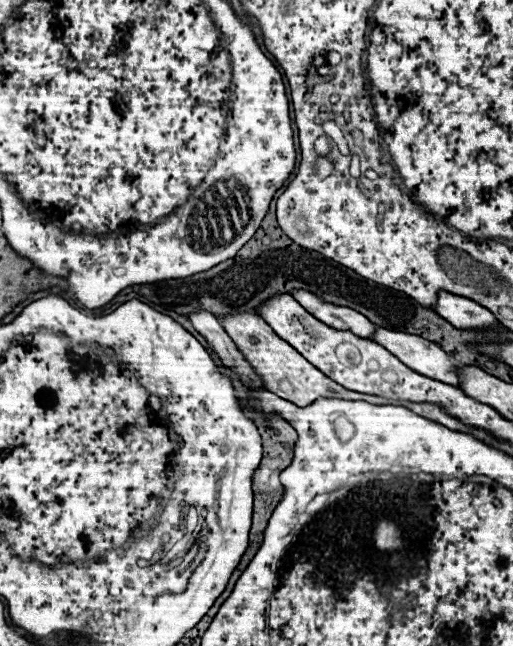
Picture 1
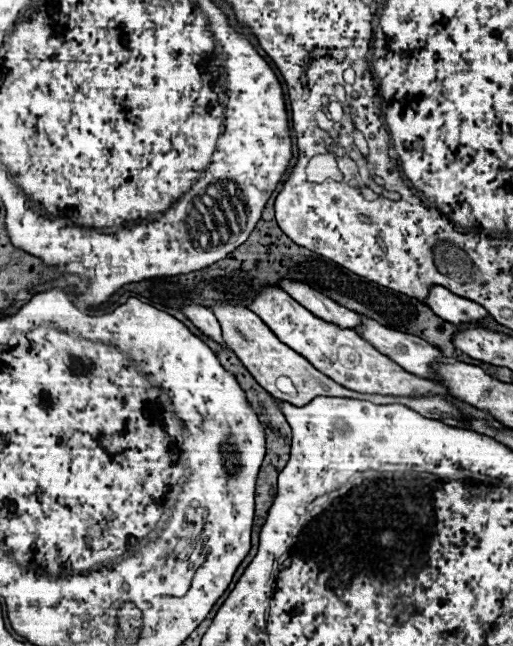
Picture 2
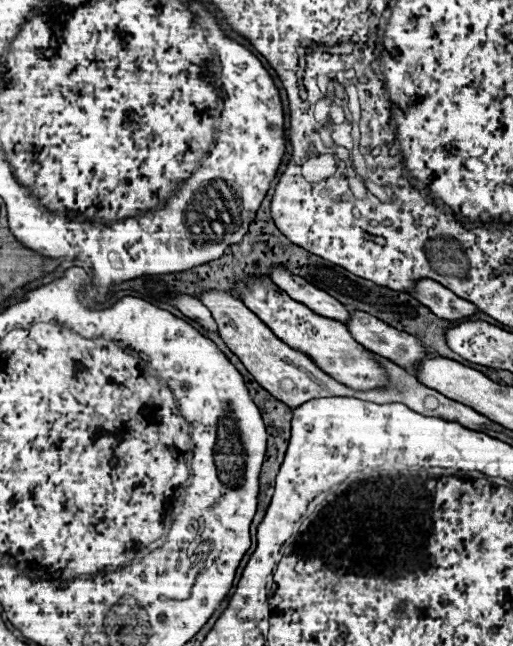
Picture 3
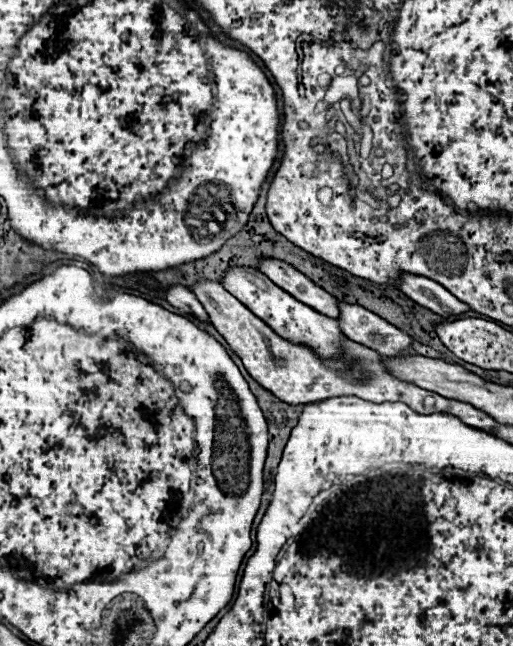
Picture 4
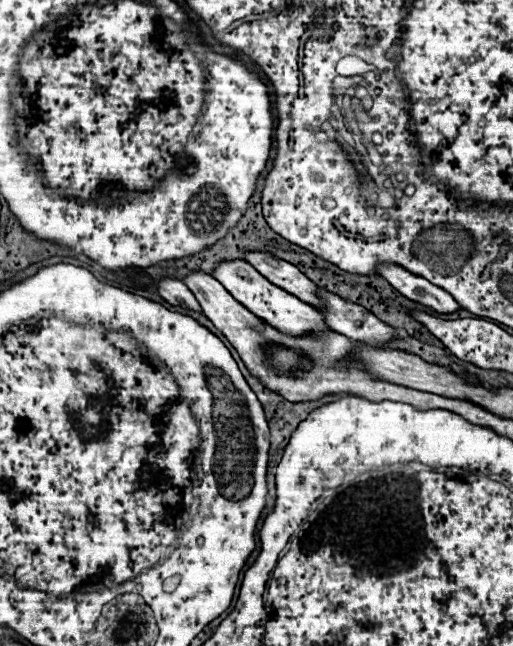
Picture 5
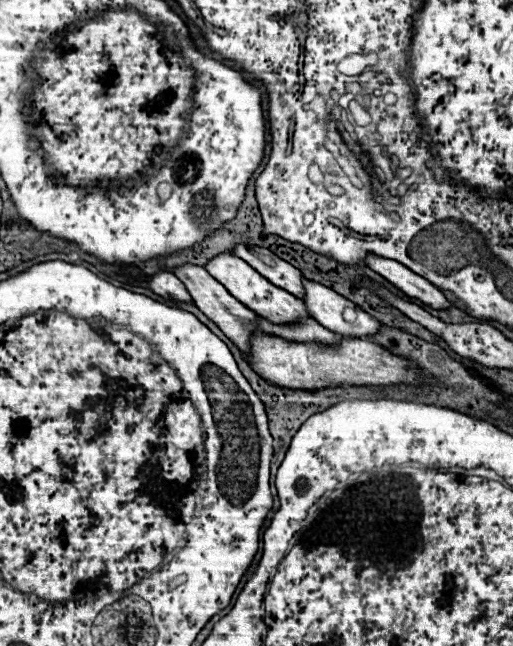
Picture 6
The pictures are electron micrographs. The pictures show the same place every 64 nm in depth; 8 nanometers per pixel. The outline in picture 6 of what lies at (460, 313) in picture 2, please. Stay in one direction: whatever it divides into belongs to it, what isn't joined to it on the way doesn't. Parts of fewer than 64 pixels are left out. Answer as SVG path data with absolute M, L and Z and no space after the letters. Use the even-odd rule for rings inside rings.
M368 256L366 264L374 272L384 276L390 284L394 284L398 290L402 290L406 296L418 298L420 302L432 306L434 310L448 310L454 306L450 300L446 300L442 290L438 290L434 284L424 280L422 276L410 272L404 264L398 264L396 260L388 260L388 258L380 258L380 256Z

